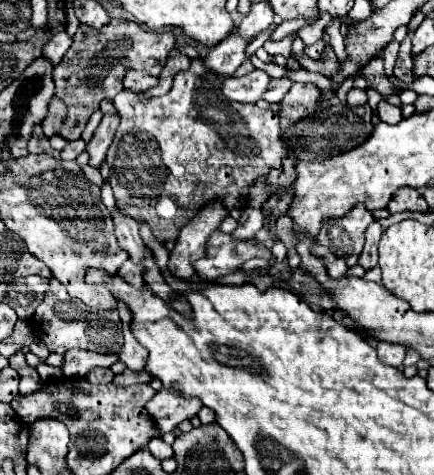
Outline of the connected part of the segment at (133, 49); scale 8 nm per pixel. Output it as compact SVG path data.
M108 23L102 29L92 29L88 25L80 25L74 43L70 45L64 59L54 67L54 83L56 95L68 105L68 119L60 127L58 135L68 141L80 139L80 133L86 127L88 117L98 109L102 99L114 99L122 87L122 71L126 69L142 69L154 77L160 75L164 69L166 57L176 45L176 37L172 31L148 31L142 29L138 23Z

